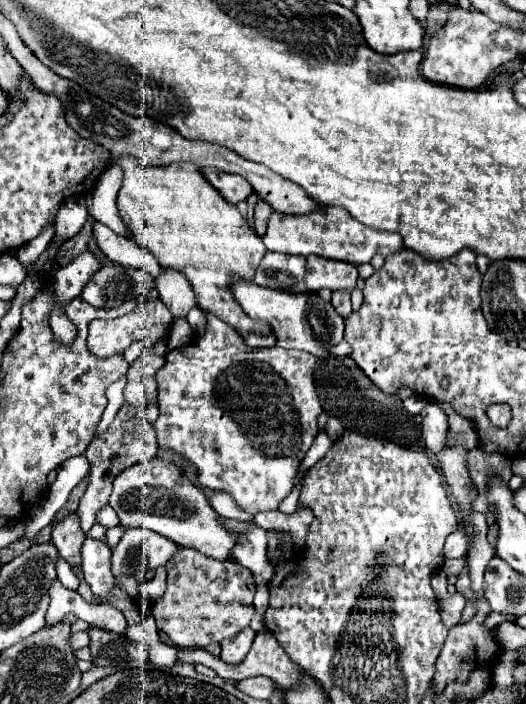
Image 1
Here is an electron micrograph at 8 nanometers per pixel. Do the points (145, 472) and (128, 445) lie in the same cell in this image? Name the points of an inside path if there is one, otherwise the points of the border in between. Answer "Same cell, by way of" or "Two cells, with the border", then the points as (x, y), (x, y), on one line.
Two cells, with the border (109, 504), (109, 498), (116, 477), (123, 473), (124, 469), (139, 464), (139, 462), (152, 460), (157, 456)

